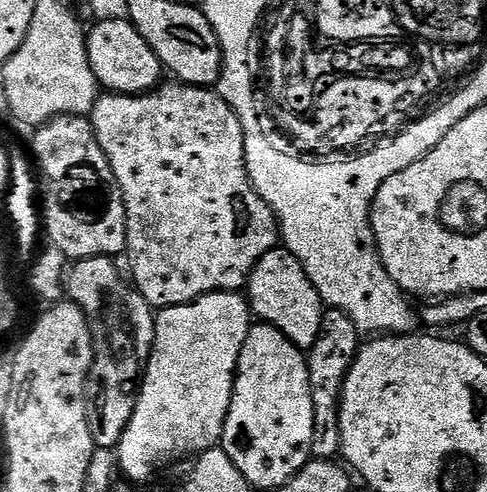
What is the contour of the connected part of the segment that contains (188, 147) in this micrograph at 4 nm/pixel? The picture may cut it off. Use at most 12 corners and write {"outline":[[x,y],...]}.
{"outline":[[100,94],[97,145],[153,309],[242,292],[280,246],[237,113]]}

